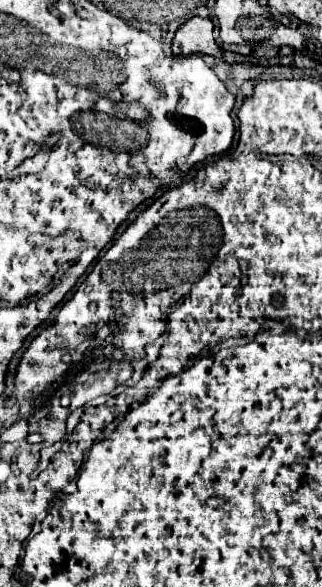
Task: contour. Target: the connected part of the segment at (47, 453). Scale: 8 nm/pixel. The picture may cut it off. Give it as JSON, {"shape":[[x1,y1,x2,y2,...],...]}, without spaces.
{"shape":[[62,441,57,442,53,446,45,447,41,450,40,452,41,459,39,461,37,468,33,472,32,477,36,477,36,475,38,475,40,471,44,471,48,467,54,454,60,451,62,443,63,443]]}

